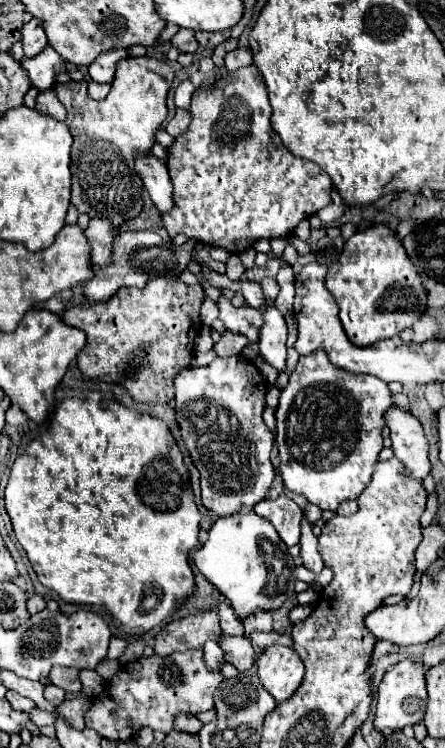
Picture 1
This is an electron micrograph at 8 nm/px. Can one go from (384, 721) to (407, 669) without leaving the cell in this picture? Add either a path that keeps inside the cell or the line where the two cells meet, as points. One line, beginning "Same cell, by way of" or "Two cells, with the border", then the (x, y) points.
Same cell, by way of (396, 696)

